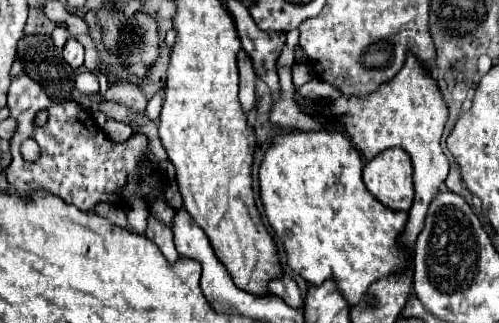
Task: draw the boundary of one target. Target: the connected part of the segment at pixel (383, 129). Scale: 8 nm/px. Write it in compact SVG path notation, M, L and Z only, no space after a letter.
M410 51L406 55L404 67L394 79L382 83L376 91L368 95L342 95L336 101L328 103L328 111L344 125L354 145L362 151L366 159L372 159L390 147L400 147L410 155L414 165L414 203L408 211L410 221L406 225L406 237L402 241L414 245L418 233L422 231L428 205L444 185L450 169L450 163L440 147L448 107L436 79Z

